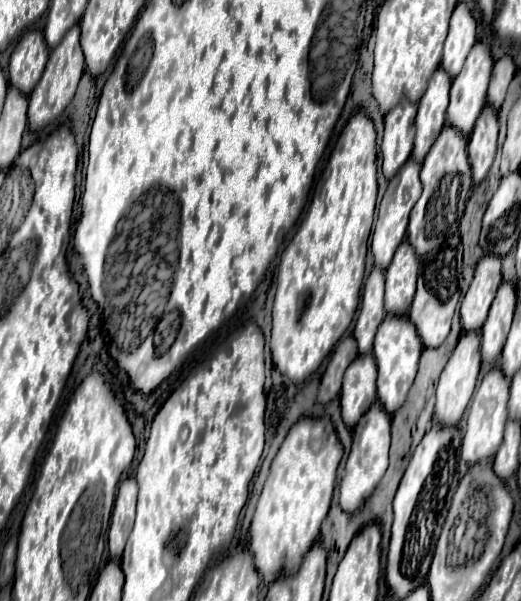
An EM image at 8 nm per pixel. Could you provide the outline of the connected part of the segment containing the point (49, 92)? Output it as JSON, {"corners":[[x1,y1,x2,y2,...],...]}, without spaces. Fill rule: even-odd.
{"corners":[[74,25,64,35,60,45,50,53,46,71,44,71,40,83,36,85,36,89,28,97,28,101,30,101,28,125,30,125,32,133,50,125,50,123,54,123,64,113,64,109,68,107,68,103,72,101,72,97,76,93,76,87,78,87,78,81,80,81,82,73,84,73,84,55,82,55,82,49,80,49,80,27]]}

